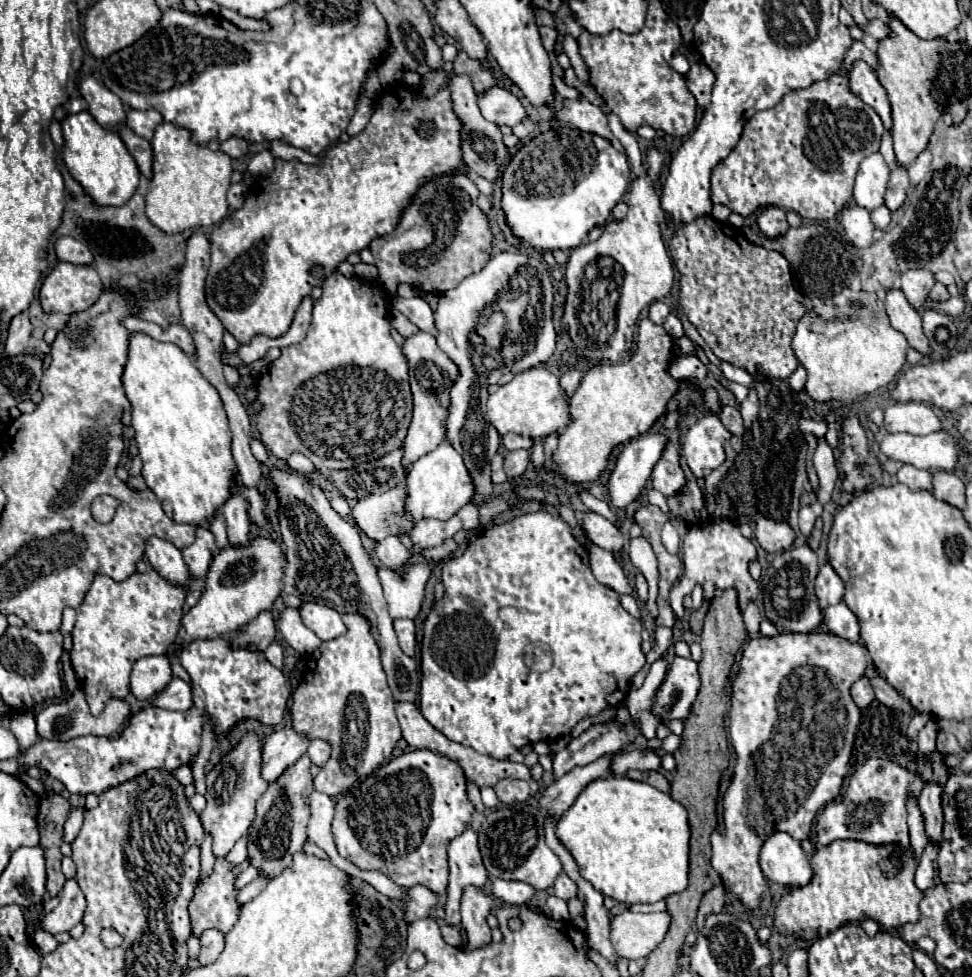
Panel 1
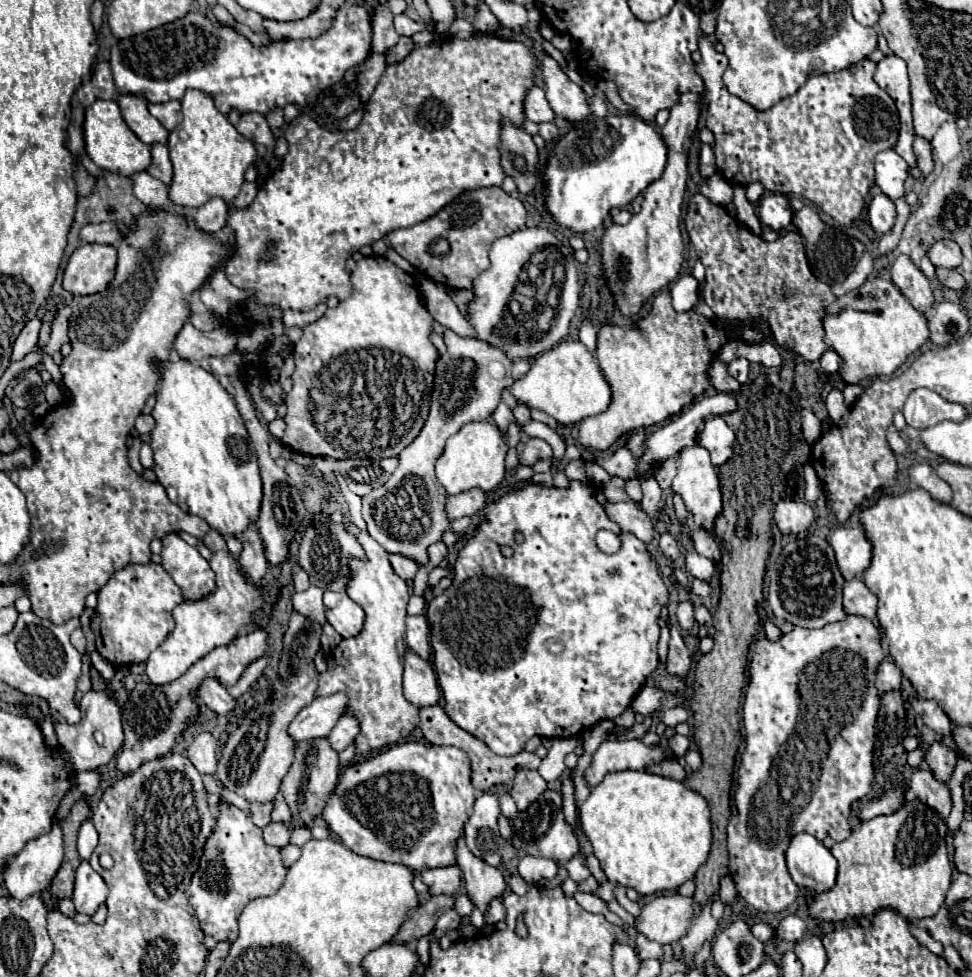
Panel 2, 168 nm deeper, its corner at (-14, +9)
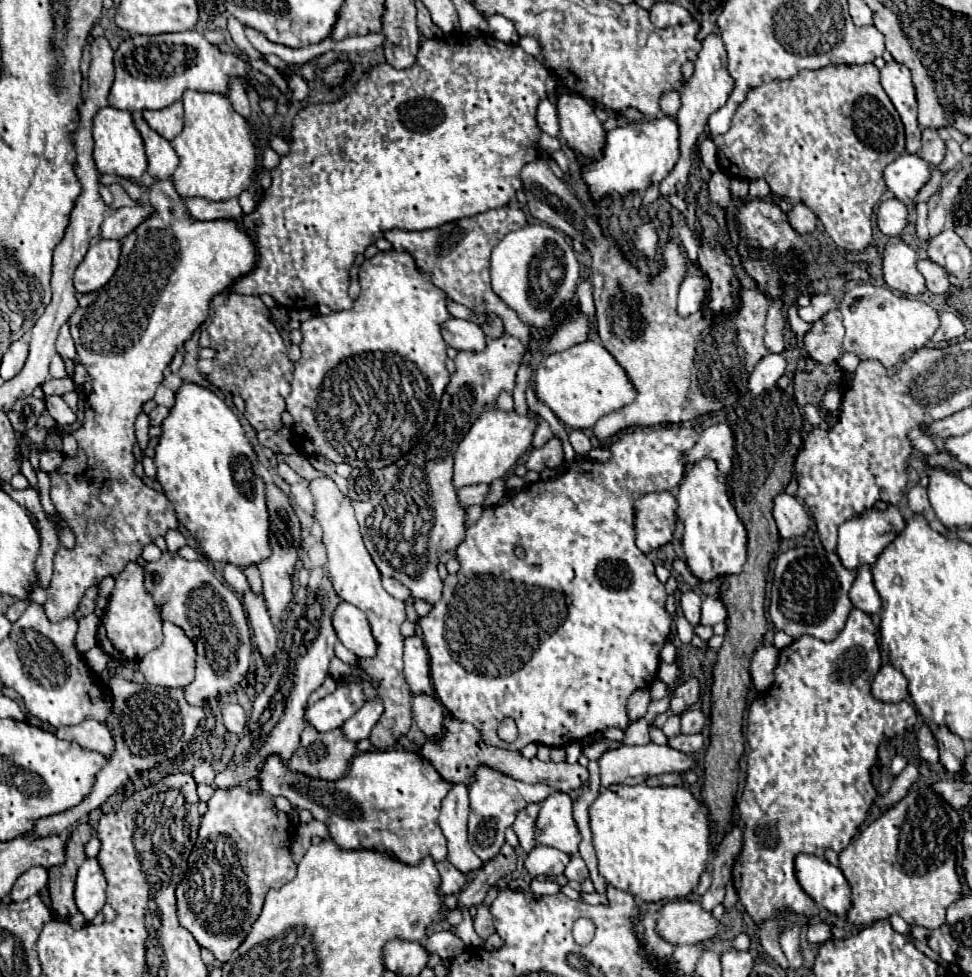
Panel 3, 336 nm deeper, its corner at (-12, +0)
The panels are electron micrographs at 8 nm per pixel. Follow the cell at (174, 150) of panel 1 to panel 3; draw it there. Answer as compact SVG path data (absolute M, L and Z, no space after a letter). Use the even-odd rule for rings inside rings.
M185 90L181 100L185 106L185 128L171 142L179 154L179 166L173 172L171 182L181 198L201 196L215 202L237 198L251 184L257 160L247 120L233 110L225 94Z

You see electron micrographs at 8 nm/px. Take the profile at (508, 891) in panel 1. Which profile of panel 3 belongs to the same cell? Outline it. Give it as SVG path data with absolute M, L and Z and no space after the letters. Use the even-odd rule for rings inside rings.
M539 844L537 848L533 848L533 852L529 852L525 860L525 868L529 870L531 876L559 876L563 874L569 860L571 860L569 854Z

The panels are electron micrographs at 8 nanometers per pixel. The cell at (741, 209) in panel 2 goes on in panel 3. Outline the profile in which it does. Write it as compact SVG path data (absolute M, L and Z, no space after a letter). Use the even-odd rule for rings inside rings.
M731 178L731 192L739 198L747 198L749 194L749 182L747 180L739 180L739 178Z

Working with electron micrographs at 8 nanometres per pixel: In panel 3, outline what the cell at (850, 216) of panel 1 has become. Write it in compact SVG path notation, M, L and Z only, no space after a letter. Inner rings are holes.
M887 196L877 210L877 226L887 236L901 236L909 224L909 208L895 196Z

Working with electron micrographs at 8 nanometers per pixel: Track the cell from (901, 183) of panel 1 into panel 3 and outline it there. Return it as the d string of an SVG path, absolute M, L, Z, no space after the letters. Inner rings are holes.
M931 128L923 130L923 146L919 152L921 152L921 156L925 156L925 160L939 166L941 160L945 158L945 150L947 150L947 146L937 130L931 130Z

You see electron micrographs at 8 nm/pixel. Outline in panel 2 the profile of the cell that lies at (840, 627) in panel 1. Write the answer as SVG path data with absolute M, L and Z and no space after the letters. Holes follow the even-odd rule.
M859 577L843 587L843 609L847 615L859 615L869 621L875 621L877 599Z

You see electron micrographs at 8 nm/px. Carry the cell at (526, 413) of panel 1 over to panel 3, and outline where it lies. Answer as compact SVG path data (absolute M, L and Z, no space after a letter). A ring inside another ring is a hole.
M593 340L547 356L535 370L535 386L537 398L549 406L563 424L575 430L591 430L601 416L631 404L637 396L623 366L601 342Z

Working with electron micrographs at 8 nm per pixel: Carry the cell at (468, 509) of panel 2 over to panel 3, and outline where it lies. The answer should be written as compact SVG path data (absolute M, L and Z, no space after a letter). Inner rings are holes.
M471 484L471 486L463 486L457 490L459 494L459 502L461 506L473 506L473 504L481 504L485 500L485 496L489 494L489 484Z

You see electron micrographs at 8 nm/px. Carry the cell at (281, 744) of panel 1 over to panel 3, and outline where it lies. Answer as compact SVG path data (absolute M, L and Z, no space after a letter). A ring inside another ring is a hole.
M361 678L353 682L339 682L333 694L327 694L325 698L307 708L305 720L311 722L313 728L317 728L319 732L327 732L343 726L363 704L365 694Z

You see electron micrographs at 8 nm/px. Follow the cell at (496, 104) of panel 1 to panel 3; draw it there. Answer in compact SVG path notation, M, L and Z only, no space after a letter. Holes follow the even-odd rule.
M543 100L537 110L537 124L549 136L559 136L559 116L557 106L551 100Z

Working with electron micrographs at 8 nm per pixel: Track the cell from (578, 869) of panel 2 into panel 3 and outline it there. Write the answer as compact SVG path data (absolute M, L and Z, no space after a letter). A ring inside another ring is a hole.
M575 854L575 856L571 858L571 862L567 864L565 876L567 876L569 880L577 880L577 882L583 882L583 880L589 876L589 870L587 870L587 866L585 866L585 862L583 862L583 858L581 858L579 854Z

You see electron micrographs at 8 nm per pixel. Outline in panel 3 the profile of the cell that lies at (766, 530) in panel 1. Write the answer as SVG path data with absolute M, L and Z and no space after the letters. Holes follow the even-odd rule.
M781 492L775 498L775 508L773 516L779 528L779 534L783 538L797 538L803 536L809 528L809 514L807 510L795 500L795 496L789 496Z

